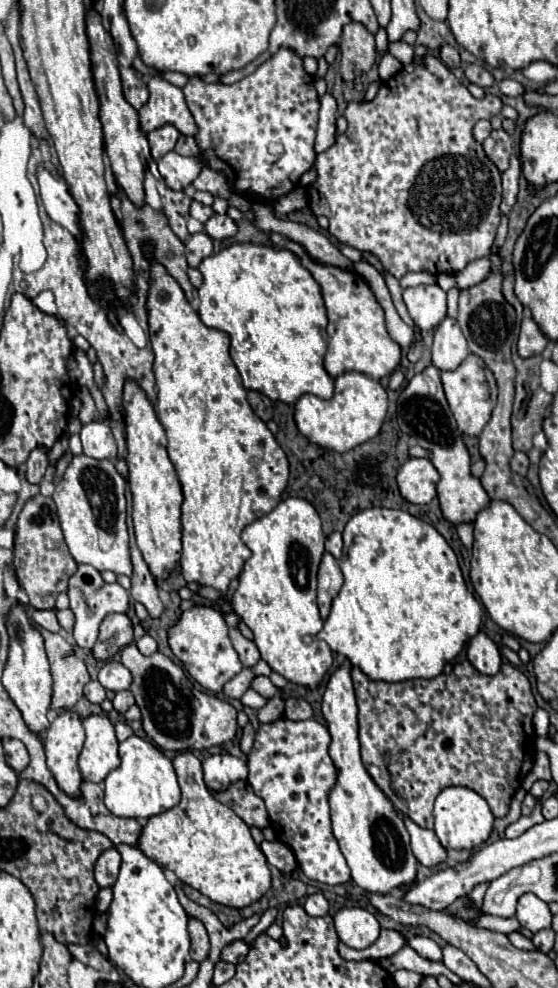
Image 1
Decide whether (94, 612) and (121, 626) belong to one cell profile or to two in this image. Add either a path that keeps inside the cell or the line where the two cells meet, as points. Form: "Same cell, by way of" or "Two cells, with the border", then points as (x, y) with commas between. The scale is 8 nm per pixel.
Two cells, with the border (91, 651), (98, 641), (99, 627), (102, 620), (112, 612), (126, 613)

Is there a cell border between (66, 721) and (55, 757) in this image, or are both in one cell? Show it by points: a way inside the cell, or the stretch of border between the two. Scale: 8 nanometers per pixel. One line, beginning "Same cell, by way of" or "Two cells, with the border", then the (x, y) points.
Same cell, by way of (61, 747)

